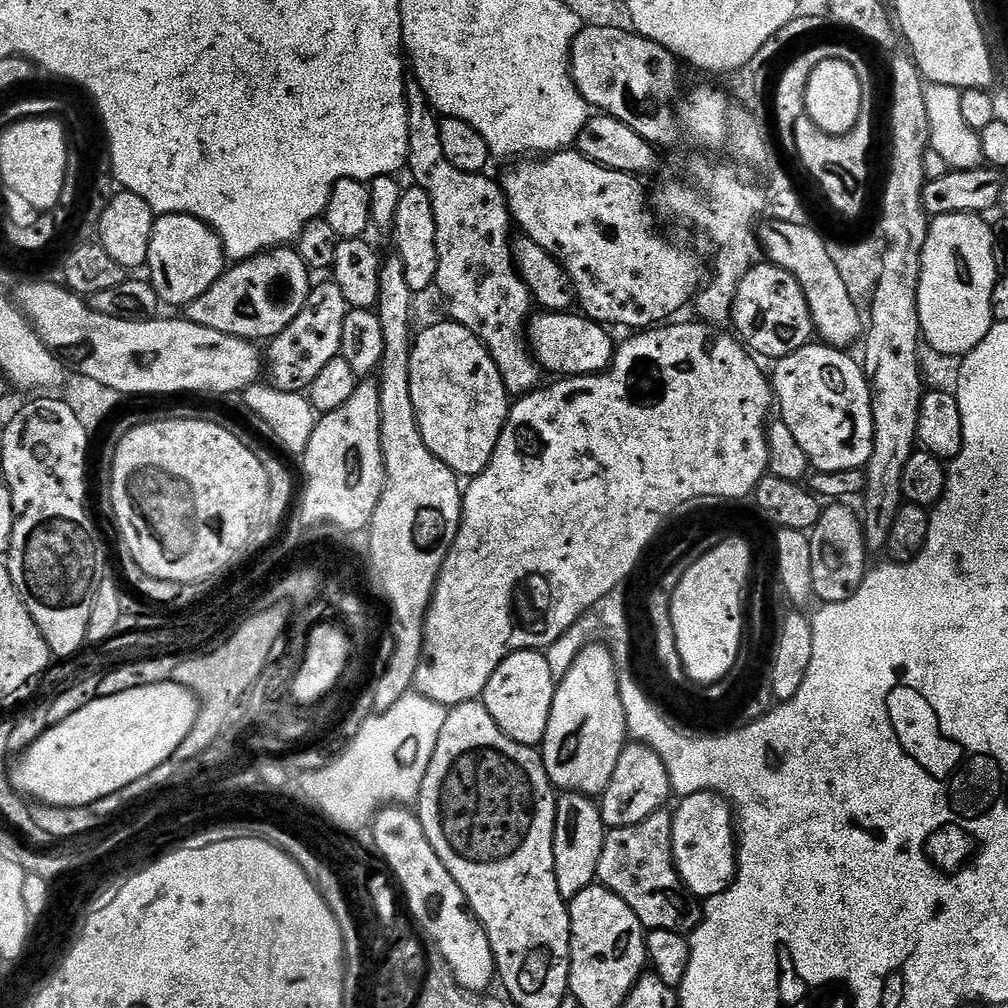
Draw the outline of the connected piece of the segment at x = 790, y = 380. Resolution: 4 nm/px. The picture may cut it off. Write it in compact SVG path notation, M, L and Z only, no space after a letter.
M809 342L794 350L794 354L775 361L773 368L776 369L770 372L770 383L778 405L779 419L790 426L790 434L794 434L798 446L806 450L809 465L818 472L863 469L870 458L874 442L872 399L863 367L854 362L847 351L831 348L823 342Z

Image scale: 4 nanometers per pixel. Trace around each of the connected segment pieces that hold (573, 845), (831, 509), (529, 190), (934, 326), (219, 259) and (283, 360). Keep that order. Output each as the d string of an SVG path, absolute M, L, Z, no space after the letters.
M564 792L556 802L554 826L554 874L558 882L558 894L565 902L571 902L582 890L597 883L598 858L602 858L602 846L606 829L600 816L597 801L581 792Z
M832 502L821 511L818 522L810 530L810 554L812 555L812 590L817 601L833 604L842 602L854 594L854 590L864 581L866 567L864 563L870 559L864 547L864 526L859 515L856 516L850 509L844 508L843 503Z
M575 150L553 152L543 158L524 158L512 162L499 177L500 189L508 203L515 227L546 250L570 274L579 311L589 320L605 326L617 324L628 330L647 330L671 321L675 312L693 303L701 287L700 260L688 248L667 240L652 225L650 196L631 172L610 170L590 162Z
M970 212L946 214L929 223L928 237L922 250L920 281L918 282L918 318L923 343L938 354L959 356L973 352L993 326L992 299L998 279L994 262L992 224L983 215Z
M162 216L153 223L150 254L146 265L152 289L165 305L187 306L206 290L226 270L224 247L215 232L193 216Z
M334 282L317 283L308 296L308 305L270 341L266 348L266 380L278 391L303 393L318 378L326 362L340 355L342 346L342 325L349 312L346 298L342 298L342 290Z

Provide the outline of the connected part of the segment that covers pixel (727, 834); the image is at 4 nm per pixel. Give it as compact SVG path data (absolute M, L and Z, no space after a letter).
M699 792L683 797L680 805L672 812L672 860L680 875L680 880L693 897L701 901L714 894L725 892L736 877L736 853L738 851L738 829L734 823L734 809L727 799L714 792Z

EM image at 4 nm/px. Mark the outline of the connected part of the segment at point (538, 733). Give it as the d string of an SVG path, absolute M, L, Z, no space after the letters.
M543 651L515 652L503 660L498 670L494 670L494 674L490 674L482 703L486 710L490 710L490 718L494 718L500 729L510 738L514 738L514 742L536 748L544 743L557 681Z

